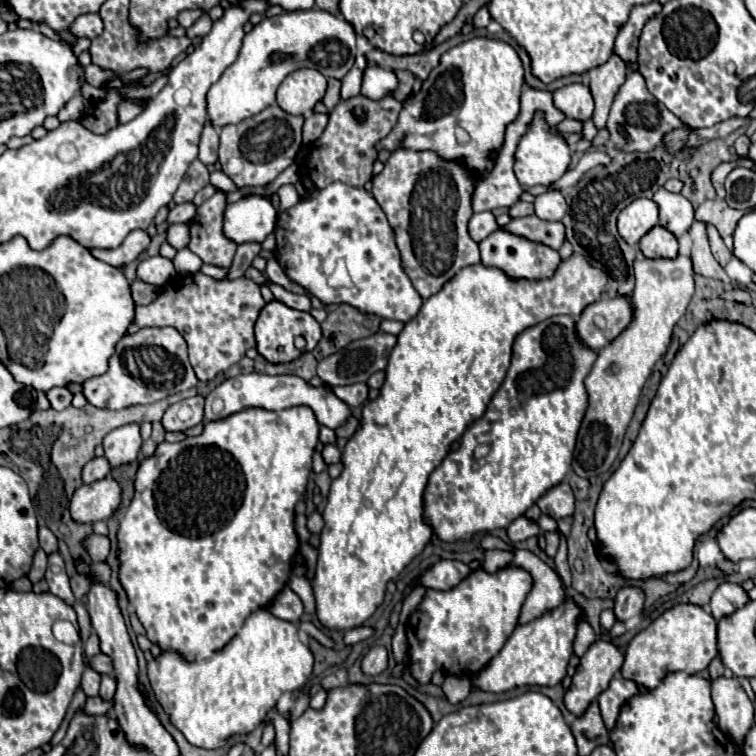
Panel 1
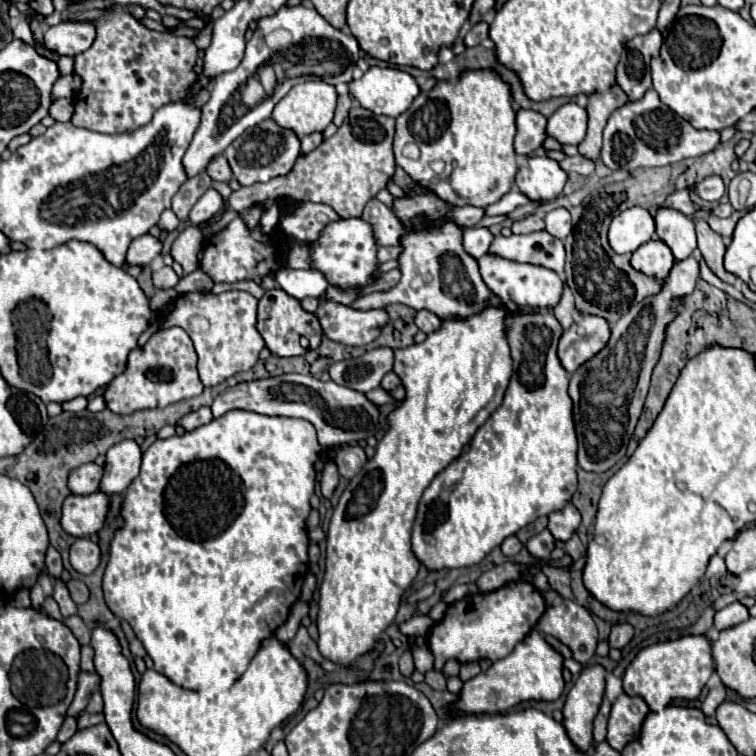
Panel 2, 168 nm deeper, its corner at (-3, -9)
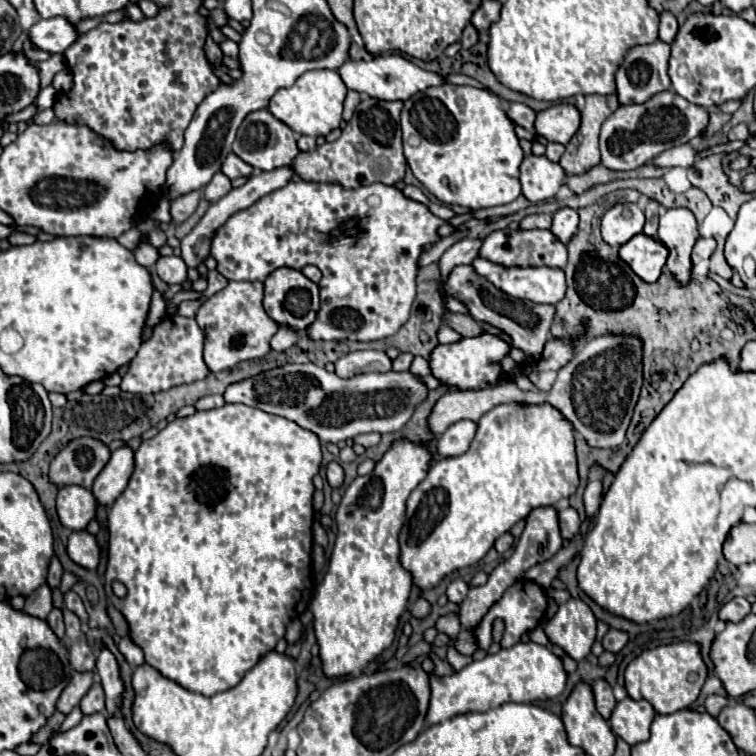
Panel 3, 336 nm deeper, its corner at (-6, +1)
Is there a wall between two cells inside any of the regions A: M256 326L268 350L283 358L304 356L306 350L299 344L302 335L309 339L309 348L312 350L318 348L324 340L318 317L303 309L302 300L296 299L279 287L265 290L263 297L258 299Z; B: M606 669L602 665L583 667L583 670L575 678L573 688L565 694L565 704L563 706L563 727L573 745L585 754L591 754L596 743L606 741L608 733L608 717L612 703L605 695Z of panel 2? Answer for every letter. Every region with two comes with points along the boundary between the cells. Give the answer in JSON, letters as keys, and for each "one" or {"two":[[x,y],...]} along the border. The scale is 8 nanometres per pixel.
{"A":"one","B":{"two":[[604,697],[593,719],[592,739],[595,743]]}}

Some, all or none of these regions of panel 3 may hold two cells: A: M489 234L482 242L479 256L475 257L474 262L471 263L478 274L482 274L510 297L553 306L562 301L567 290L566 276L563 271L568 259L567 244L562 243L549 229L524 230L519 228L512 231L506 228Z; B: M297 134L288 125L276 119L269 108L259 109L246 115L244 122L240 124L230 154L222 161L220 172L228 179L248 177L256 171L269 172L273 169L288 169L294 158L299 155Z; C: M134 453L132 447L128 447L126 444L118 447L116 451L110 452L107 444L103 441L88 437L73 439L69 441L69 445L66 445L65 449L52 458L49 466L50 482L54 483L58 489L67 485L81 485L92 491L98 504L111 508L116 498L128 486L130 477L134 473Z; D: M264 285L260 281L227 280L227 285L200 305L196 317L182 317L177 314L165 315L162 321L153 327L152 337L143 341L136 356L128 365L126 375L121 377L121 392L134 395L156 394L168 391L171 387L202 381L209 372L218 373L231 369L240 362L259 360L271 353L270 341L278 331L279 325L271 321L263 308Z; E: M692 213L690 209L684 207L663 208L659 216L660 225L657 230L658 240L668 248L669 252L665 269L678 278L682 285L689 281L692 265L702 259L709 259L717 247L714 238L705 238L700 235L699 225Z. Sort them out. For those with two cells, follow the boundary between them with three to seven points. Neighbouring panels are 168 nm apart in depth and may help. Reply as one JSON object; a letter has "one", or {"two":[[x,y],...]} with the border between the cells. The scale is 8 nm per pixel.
{"A":{"two":[[478,256],[483,256],[488,260],[504,265],[548,265],[557,266],[562,270]]},"B":{"two":[[231,152],[233,151],[237,154],[255,171]]},"C":{"two":[[111,452],[109,459],[96,475],[91,489]]},"D":{"two":[[193,318],[203,333],[202,357],[209,371]]},"E":{"two":[[700,235],[695,241],[690,254],[692,264]]}}

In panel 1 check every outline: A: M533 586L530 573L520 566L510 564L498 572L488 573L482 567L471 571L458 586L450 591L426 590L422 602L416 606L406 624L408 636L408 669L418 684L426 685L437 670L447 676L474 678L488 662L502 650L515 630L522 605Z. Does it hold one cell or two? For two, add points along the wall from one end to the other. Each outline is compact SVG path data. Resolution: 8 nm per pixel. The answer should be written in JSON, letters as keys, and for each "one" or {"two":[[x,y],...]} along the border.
{"A":"one"}

